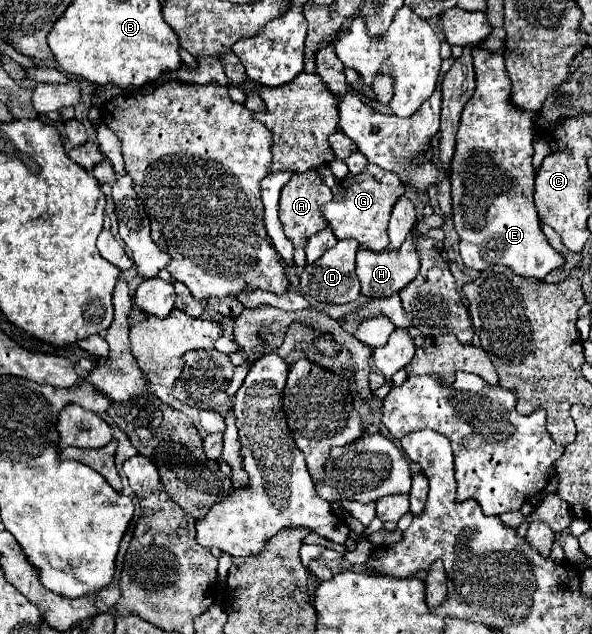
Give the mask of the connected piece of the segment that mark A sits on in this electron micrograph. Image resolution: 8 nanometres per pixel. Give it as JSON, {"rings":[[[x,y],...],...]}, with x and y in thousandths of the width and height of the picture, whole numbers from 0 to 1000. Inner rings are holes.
{"rings":[[[534,268],[514,271],[514,274],[497,274],[490,287],[476,297],[473,309],[473,350],[480,356],[480,369],[497,382],[497,413],[503,420],[517,416],[514,391],[517,379],[534,369],[544,360],[554,360],[551,344],[544,344],[544,325],[561,315],[561,300],[544,287],[541,274]]]}

